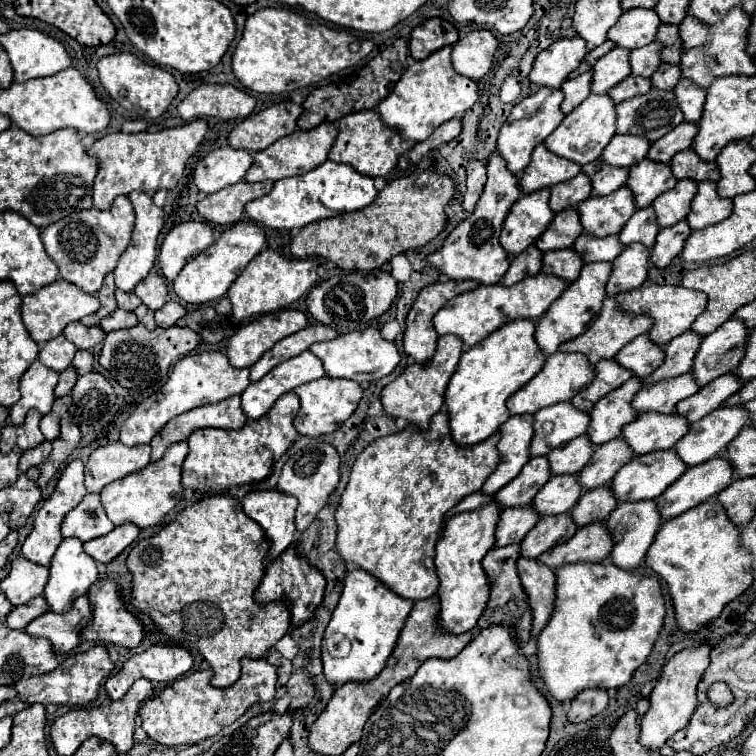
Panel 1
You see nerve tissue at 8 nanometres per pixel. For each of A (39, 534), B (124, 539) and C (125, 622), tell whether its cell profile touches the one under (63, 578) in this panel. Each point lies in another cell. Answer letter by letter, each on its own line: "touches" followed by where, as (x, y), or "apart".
A: touches (54, 552)
B: touches (88, 554)
C: touches (92, 585)

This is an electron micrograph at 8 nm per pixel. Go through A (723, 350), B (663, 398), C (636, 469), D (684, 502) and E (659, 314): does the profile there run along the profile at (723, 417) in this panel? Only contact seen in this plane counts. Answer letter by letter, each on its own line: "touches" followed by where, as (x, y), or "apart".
A: apart
B: apart
C: touches (680, 458)
D: touches (705, 460)
E: apart

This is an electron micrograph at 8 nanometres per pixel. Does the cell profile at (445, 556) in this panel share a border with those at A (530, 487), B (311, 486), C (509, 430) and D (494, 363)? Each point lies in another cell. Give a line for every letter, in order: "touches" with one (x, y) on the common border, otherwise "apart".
A: touches (495, 503)
B: apart
C: touches (485, 494)
D: apart

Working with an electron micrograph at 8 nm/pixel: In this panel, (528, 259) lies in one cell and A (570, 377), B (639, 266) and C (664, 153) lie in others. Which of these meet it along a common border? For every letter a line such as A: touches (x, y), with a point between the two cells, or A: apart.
A: apart
B: apart
C: apart

